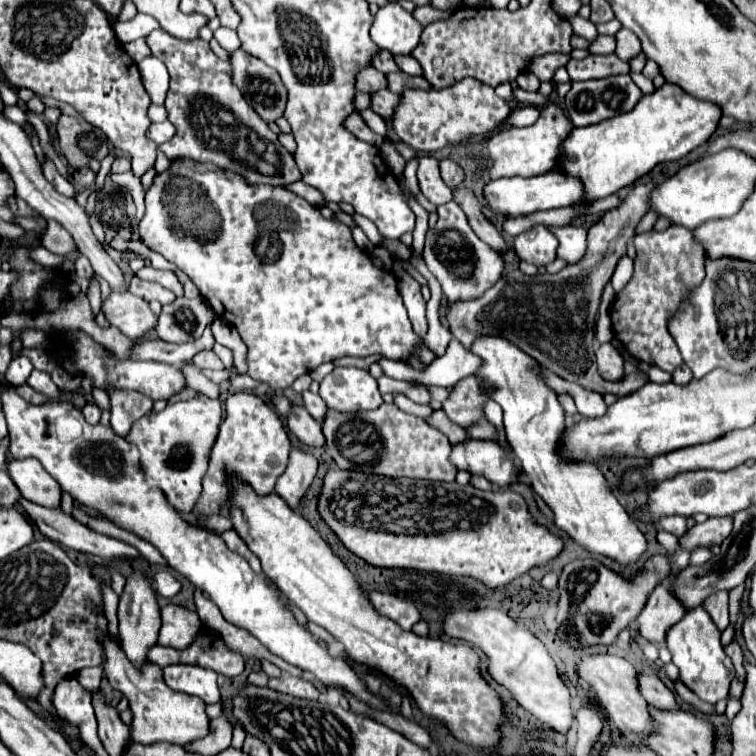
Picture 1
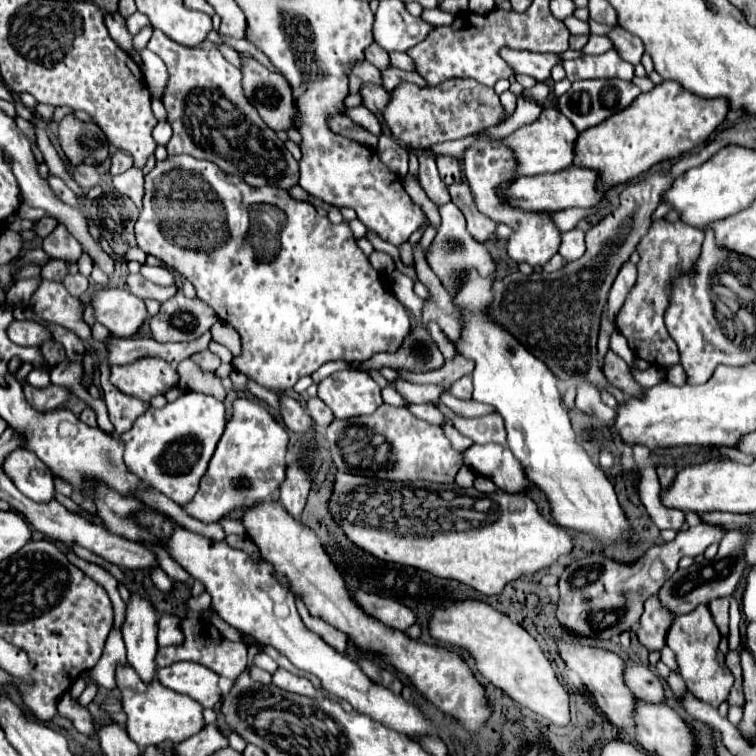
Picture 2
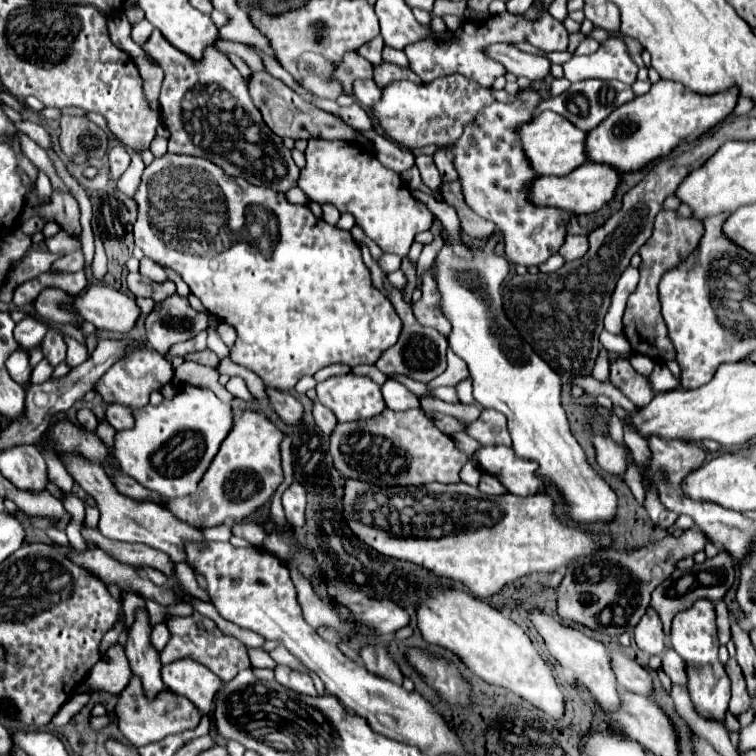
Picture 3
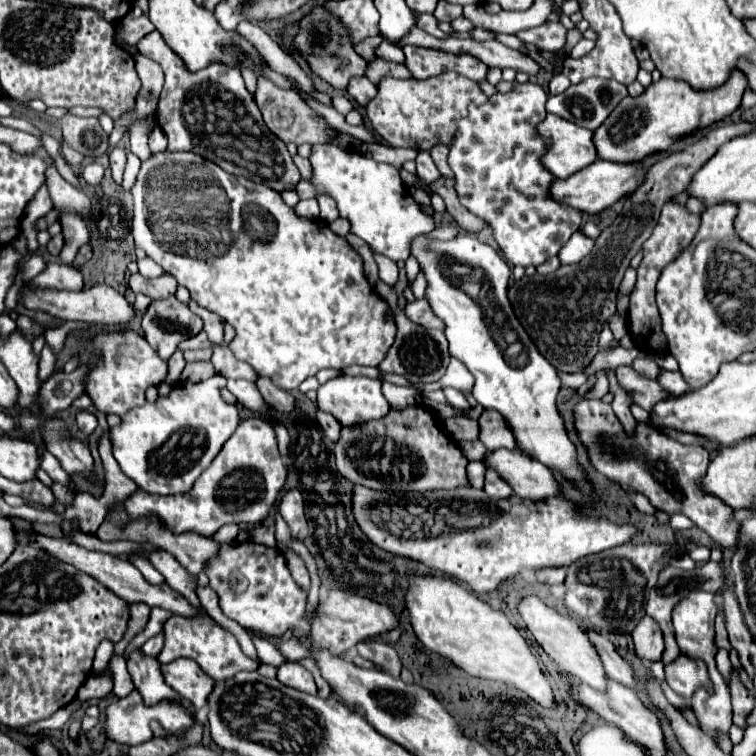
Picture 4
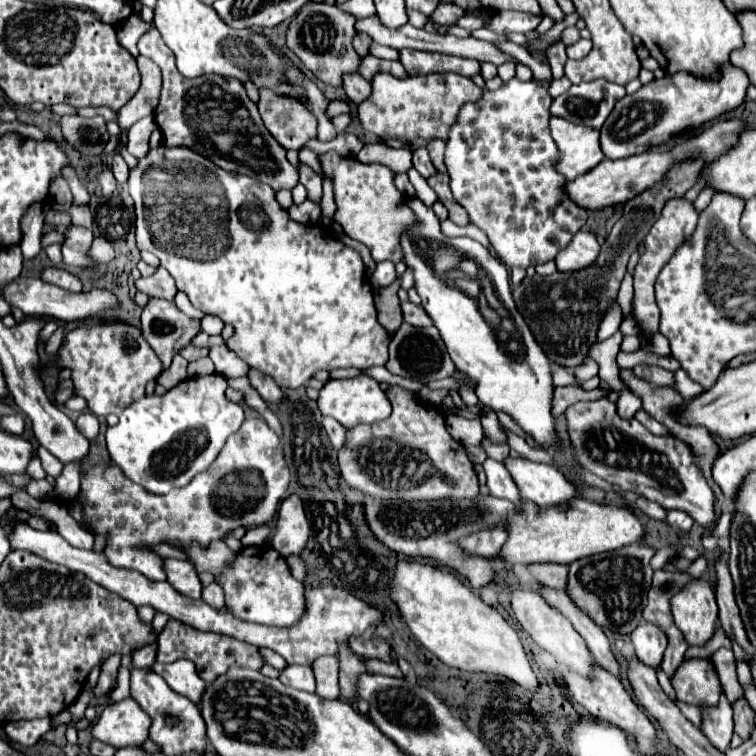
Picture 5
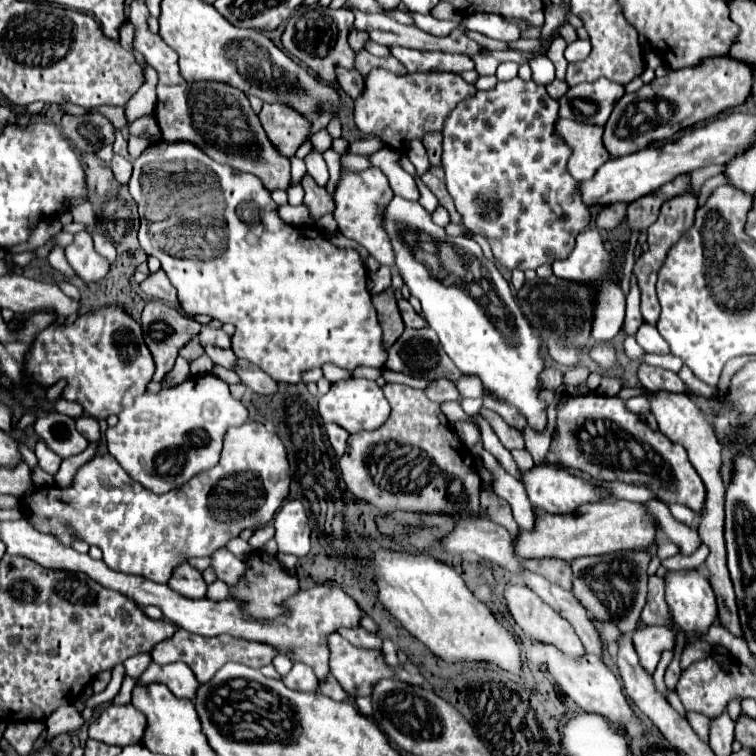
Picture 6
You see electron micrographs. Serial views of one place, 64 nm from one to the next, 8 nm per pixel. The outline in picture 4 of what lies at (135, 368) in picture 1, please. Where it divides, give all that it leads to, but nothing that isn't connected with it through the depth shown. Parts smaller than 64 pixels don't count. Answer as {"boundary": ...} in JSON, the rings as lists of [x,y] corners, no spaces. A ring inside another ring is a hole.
{"boundary":[[[118,332],[118,334],[98,334],[92,346],[80,350],[82,362],[88,362],[92,348],[102,348],[102,362],[92,368],[86,376],[86,392],[90,394],[94,406],[106,414],[126,414],[134,406],[142,406],[146,402],[146,390],[150,386],[158,386],[168,376],[166,360],[158,358],[150,344],[136,332]]]}

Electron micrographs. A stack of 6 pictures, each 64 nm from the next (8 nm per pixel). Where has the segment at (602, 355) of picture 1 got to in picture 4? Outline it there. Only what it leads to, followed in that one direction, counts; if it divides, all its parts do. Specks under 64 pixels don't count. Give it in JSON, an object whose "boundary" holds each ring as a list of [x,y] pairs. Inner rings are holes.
{"boundary":[[[618,366],[614,370],[616,374],[616,380],[618,384],[630,394],[630,398],[634,400],[634,404],[642,406],[644,410],[652,410],[654,402],[666,398],[668,394],[660,388],[660,384],[656,380],[648,380],[648,378],[642,378],[640,374],[634,372],[632,366]]]}

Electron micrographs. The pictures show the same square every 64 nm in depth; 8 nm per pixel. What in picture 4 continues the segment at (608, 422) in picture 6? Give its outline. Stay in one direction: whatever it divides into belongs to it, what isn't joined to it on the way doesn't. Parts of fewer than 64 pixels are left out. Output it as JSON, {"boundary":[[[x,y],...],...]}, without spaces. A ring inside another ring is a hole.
{"boundary":[[[582,400],[580,404],[576,404],[574,412],[578,438],[586,444],[590,462],[598,472],[608,476],[610,480],[616,480],[630,494],[640,490],[658,510],[666,514],[688,516],[714,540],[714,544],[734,552],[740,524],[734,520],[732,508],[716,496],[700,492],[698,486],[698,478],[702,478],[710,462],[710,454],[704,446],[680,444],[660,434],[658,430],[648,428],[646,424],[638,424],[636,436],[628,436],[624,434],[610,404],[604,404],[602,400]]]}

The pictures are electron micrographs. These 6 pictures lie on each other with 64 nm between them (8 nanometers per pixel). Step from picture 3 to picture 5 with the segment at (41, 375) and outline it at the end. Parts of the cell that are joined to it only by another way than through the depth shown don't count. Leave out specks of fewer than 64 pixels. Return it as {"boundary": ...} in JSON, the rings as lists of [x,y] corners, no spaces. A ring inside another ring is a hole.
{"boundary":[[[66,323],[58,327],[52,336],[46,340],[46,344],[44,344],[44,352],[46,352],[48,356],[54,356],[54,354],[60,350],[60,346],[64,338],[65,325]]]}

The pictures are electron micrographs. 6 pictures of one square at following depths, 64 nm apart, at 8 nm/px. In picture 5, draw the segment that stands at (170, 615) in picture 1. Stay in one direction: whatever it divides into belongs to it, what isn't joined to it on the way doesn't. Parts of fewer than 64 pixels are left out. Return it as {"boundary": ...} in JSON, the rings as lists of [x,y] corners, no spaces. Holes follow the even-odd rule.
{"boundary":[[[152,642],[150,646],[142,646],[140,650],[136,650],[134,656],[132,656],[132,664],[134,664],[136,668],[146,668],[146,666],[154,664],[154,660],[156,660],[156,650],[158,650],[156,644],[158,644],[158,642]]]}

